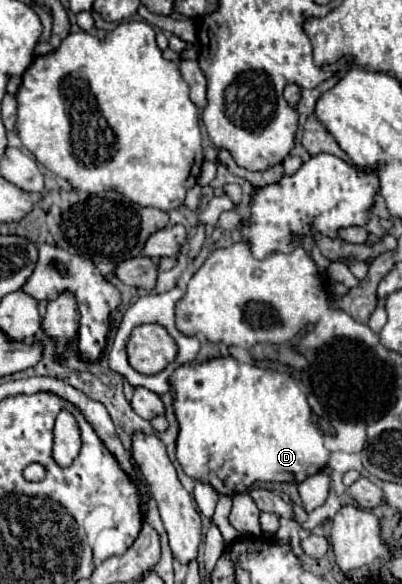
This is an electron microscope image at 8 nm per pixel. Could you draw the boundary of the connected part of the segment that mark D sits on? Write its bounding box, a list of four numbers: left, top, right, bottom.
[170,354,330,496]

